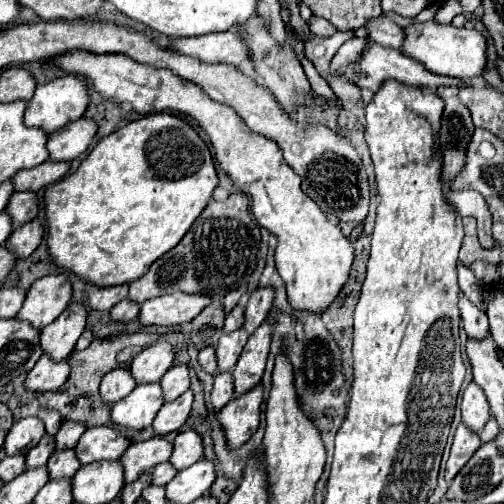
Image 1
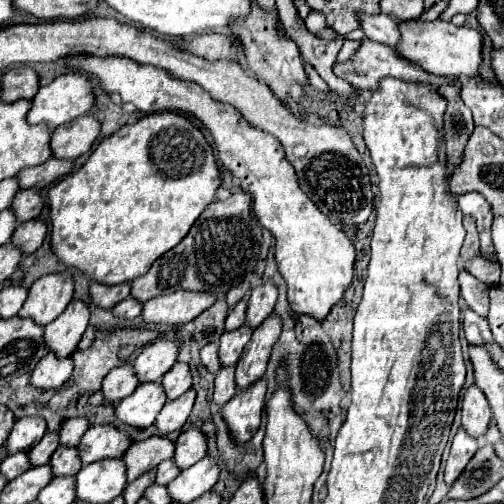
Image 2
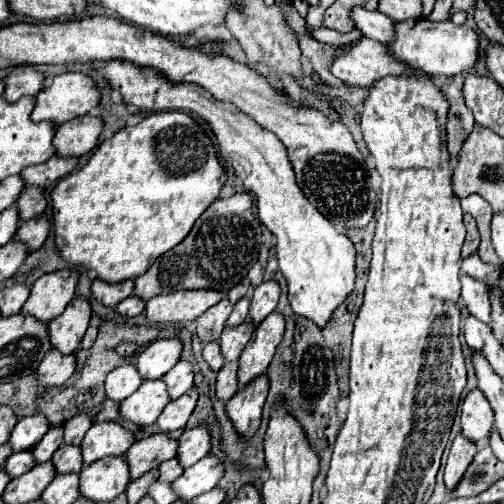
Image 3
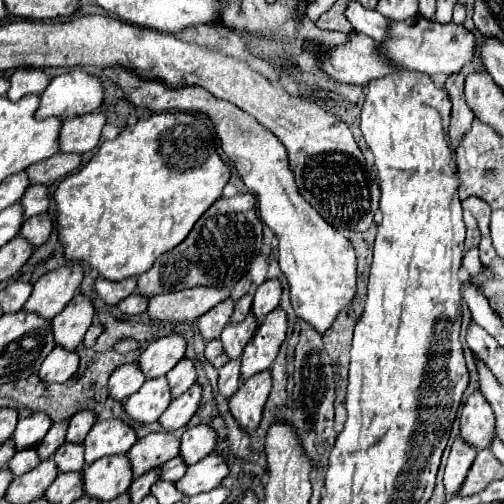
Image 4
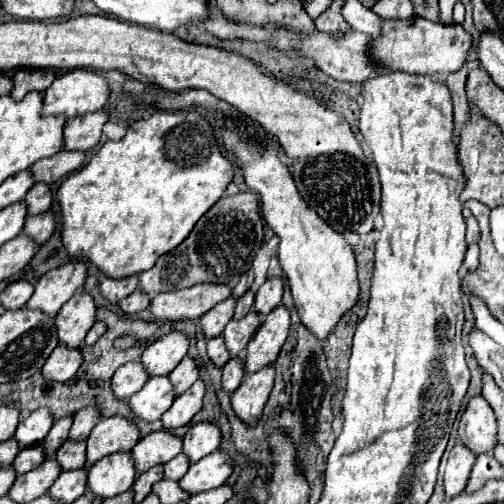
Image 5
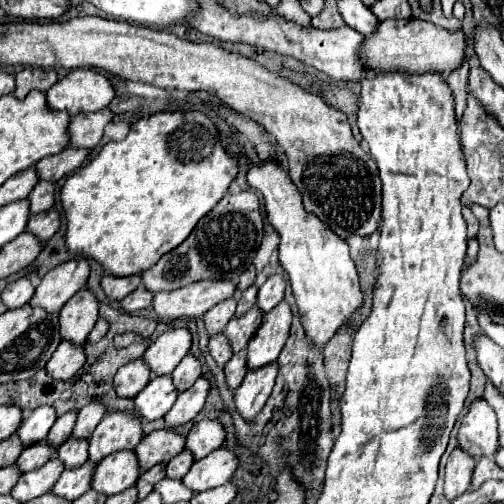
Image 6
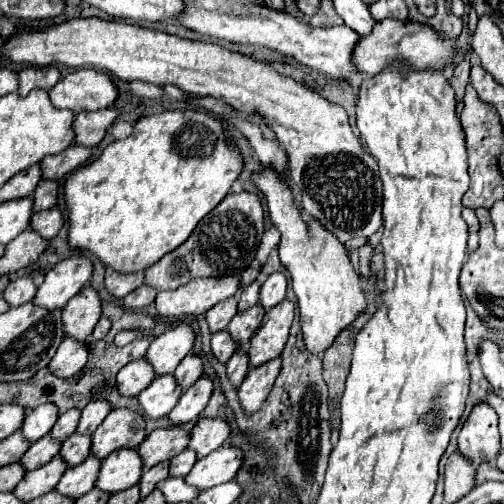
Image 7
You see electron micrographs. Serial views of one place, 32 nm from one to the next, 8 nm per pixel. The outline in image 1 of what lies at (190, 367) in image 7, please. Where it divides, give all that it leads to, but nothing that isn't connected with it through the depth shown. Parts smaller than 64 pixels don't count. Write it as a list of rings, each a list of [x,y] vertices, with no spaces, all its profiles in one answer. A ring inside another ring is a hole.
[[[184,364],[172,366],[160,380],[162,392],[164,392],[164,402],[174,402],[180,394],[184,394],[190,388],[190,376],[188,368]]]

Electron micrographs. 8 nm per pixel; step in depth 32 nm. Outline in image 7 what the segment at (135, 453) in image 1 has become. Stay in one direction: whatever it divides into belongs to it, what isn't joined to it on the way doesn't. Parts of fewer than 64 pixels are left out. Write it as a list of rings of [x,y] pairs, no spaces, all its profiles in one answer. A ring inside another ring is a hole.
[[[174,426],[174,428],[154,430],[150,436],[146,436],[144,442],[136,448],[140,458],[142,458],[144,470],[148,470],[148,468],[152,468],[164,460],[172,460],[182,450],[186,450],[188,434],[190,432]]]

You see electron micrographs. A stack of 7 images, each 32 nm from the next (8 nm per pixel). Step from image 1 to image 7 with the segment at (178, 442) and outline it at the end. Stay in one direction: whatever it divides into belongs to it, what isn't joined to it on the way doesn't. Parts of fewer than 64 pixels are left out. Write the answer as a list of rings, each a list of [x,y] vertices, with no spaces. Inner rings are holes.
[[[202,418],[194,424],[190,432],[188,448],[196,452],[196,458],[208,456],[212,450],[220,448],[228,438],[228,424],[220,418]]]

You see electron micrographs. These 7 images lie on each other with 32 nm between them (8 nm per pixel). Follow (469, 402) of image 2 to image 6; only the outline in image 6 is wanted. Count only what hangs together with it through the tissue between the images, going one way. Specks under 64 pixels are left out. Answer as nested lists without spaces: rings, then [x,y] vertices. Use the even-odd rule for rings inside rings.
[[[476,398],[460,422],[458,444],[476,460],[480,456],[494,456],[498,448],[496,414],[484,398]]]

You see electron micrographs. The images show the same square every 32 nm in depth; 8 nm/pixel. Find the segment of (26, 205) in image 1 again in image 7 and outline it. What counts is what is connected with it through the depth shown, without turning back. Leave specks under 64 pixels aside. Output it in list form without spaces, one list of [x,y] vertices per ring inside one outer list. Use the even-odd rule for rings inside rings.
[[[42,180],[36,186],[36,192],[32,194],[32,202],[34,202],[34,212],[42,212],[48,210],[56,204],[56,194],[58,194],[58,182],[54,180]]]

